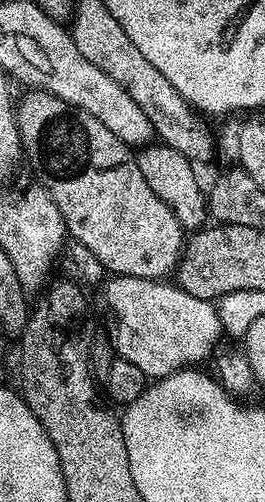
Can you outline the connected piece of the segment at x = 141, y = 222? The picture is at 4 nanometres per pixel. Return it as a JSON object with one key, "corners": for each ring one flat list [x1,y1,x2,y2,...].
{"corners":[[30,89,26,93,16,103,18,136,22,139,25,158,30,158,38,174,37,182,45,187,52,201,56,201,69,238,88,245,111,276,165,280,169,276,166,274,177,268,184,246,184,228,170,206,148,189,148,181,144,181,144,173,140,173,137,154,90,113,71,107,50,92]]}

